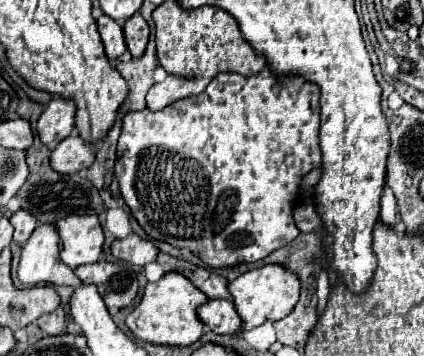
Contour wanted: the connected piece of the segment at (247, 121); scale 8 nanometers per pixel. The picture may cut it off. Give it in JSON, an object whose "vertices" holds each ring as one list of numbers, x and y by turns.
{"vertices":[[268,67,260,75,252,75,250,79,244,79,242,75,216,75,212,83,202,91,200,95,186,97,182,101,176,101,162,111,134,111,124,117,122,135,118,139,118,159,116,159,116,177,120,183,120,193,126,201,126,205,132,209,132,215,136,217,138,225,156,241,170,243,178,249,188,247,196,257,202,259,202,263,210,267,224,267,224,265,238,265,238,263,256,263,268,257,272,251,288,245,296,235,300,235,294,219,292,209,294,201,298,199,298,185,306,173,318,167,322,163,322,155,318,151,318,129,320,129,320,105,318,105,320,91,314,87,314,83,306,83,306,79,284,79,278,83,278,79,268,71]]}

